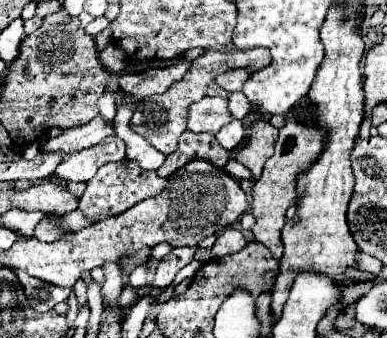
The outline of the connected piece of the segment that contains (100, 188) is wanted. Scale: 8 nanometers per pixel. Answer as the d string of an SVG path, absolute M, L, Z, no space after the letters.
M128 158L119 162L110 162L102 166L96 172L96 176L86 184L86 190L80 196L78 210L90 221L104 220L126 212L128 208L146 200L148 196L150 198L158 196L166 184L168 184L166 178L160 178L154 170L142 170L136 162Z

